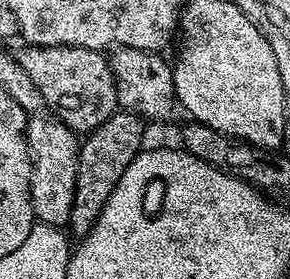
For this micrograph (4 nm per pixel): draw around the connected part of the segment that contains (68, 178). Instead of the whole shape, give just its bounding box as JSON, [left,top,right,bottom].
[25,114,79,226]

